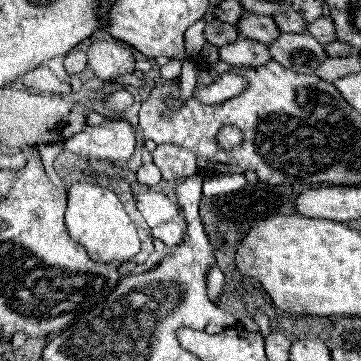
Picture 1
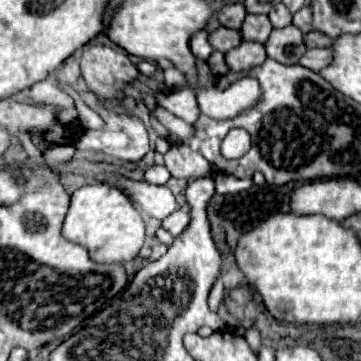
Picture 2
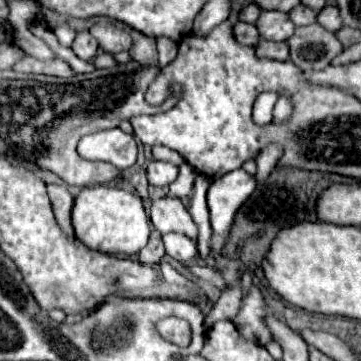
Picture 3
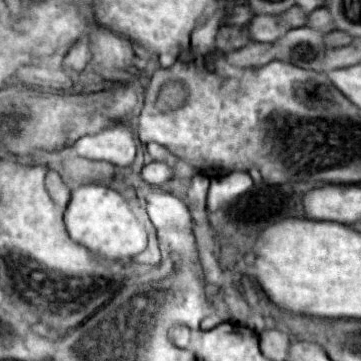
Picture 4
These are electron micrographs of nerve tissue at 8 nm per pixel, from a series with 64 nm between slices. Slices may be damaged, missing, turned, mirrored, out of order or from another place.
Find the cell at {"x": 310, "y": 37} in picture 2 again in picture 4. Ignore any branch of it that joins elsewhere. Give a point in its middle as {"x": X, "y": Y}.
{"x": 336, "y": 39}

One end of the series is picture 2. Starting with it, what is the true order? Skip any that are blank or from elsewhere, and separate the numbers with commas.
2, 1, 4, 3

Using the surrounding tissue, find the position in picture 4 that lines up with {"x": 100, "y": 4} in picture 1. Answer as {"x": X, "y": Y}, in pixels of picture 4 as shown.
{"x": 99, "y": 2}

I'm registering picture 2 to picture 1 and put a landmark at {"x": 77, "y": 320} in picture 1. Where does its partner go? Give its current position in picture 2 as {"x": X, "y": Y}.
{"x": 87, "y": 322}

